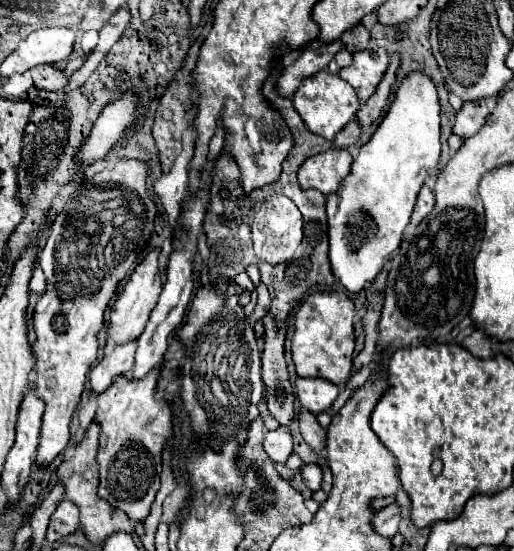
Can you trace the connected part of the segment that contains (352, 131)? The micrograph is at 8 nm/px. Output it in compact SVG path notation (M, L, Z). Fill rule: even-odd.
M350 121L350 125L346 125L346 127L334 137L332 147L336 147L336 149L348 149L350 145L354 145L354 143L358 141L360 131L362 131L362 129L360 129L354 121Z

